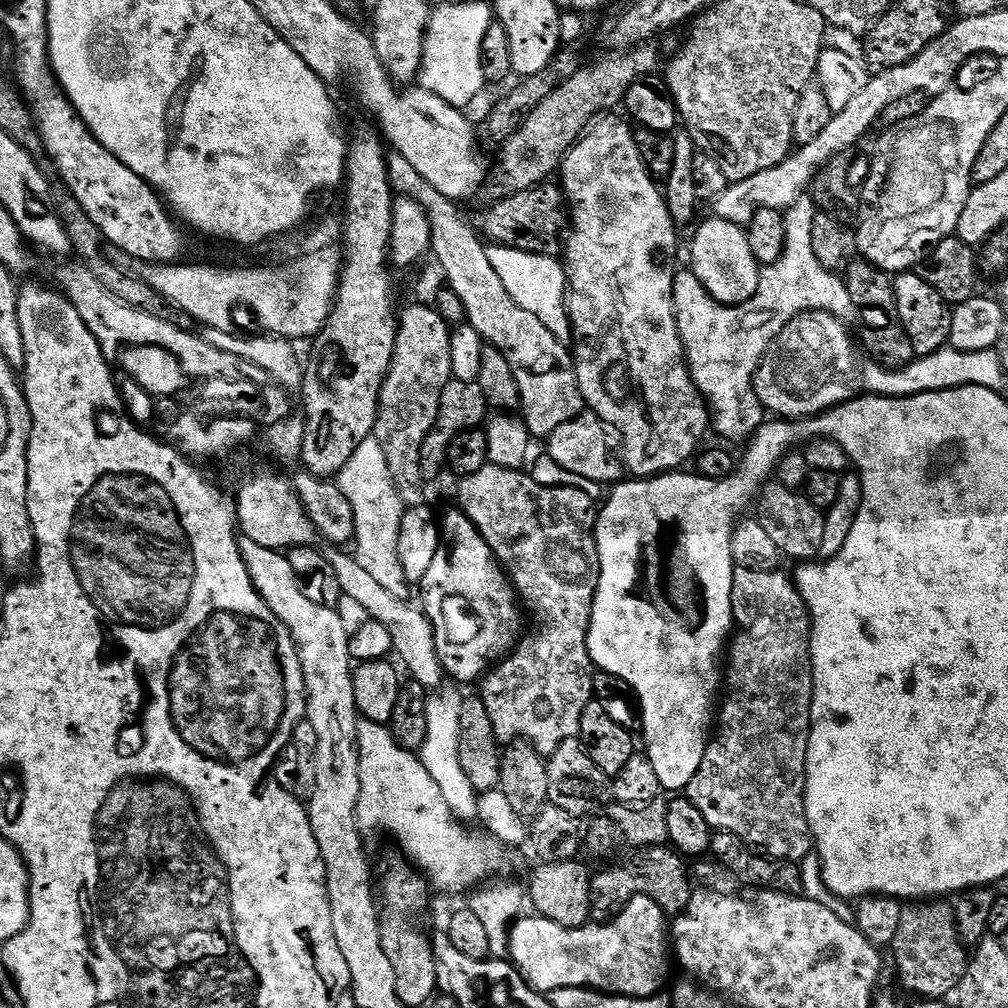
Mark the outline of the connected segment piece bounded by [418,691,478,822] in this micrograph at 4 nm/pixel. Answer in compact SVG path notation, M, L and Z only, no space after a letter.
M441 691L439 694L436 694L436 695L441 694L441 696L434 697L433 700L430 701L428 705L426 705L425 707L423 706L422 708L422 713L425 718L425 724L426 724L426 736L425 736L425 741L422 742L422 746L420 750L418 751L419 760L422 766L424 766L426 770L429 771L430 777L434 778L435 782L438 784L438 787L440 791L442 792L442 798L444 798L445 802L449 804L449 808L452 811L453 815L456 817L456 819L460 822L467 822L466 820L471 820L472 822L477 819L476 799L478 797L478 793L477 793L477 790L474 788L474 786L470 784L470 779L466 778L466 773L464 770L462 770L461 759L459 757L459 734L460 734L459 732L459 708L460 708L460 702L461 702L462 696L461 696L461 693L458 694L456 692L444 692L444 693L443 692L444 691Z

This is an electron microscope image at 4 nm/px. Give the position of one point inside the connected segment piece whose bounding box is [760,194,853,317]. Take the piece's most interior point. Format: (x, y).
(803, 285)

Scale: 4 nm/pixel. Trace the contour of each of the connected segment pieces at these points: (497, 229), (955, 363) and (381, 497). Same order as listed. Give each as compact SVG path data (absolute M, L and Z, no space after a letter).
M548 182L508 195L485 214L483 235L489 241L492 239L491 243L496 246L517 248L539 256L559 257L564 251L566 225L570 220L563 191L555 183Z
M945 346L939 352L922 356L904 368L889 370L875 362L868 362L862 368L862 384L869 393L878 396L917 396L923 392L941 392L947 388L962 386L982 386L1003 389L1006 373L1002 370L999 351L959 352L957 348Z
M373 434L367 436L354 452L350 465L352 492L350 499L354 510L355 534L353 536L356 561L371 577L386 589L395 591L405 585L405 579L396 559L397 538L400 524L406 511L399 487L393 482L389 463L382 451L381 443Z

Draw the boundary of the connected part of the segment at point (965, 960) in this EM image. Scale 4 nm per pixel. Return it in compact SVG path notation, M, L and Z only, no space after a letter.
M940 898L909 903L903 909L898 931L890 945L903 988L924 998L953 995L967 972L970 959L962 944L951 903Z

